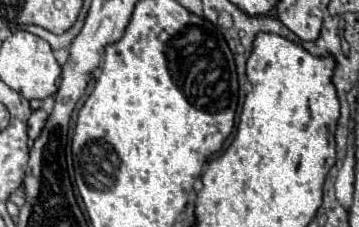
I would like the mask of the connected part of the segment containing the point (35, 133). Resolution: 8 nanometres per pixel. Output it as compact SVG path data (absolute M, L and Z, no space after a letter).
M37 109L37 111L31 113L31 117L29 117L29 137L31 137L31 139L37 139L37 137L39 137L39 133L41 133L41 129L43 129L47 117L49 117L49 115L47 115L43 109Z

